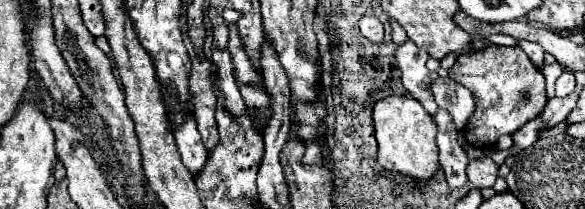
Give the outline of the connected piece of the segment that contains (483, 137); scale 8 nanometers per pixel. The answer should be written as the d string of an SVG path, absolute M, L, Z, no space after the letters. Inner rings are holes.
M497 47L475 51L475 55L457 57L449 77L467 87L475 97L475 111L469 117L463 133L469 145L487 149L497 143L501 135L511 135L527 121L541 115L547 95L543 73L531 63L521 47Z

